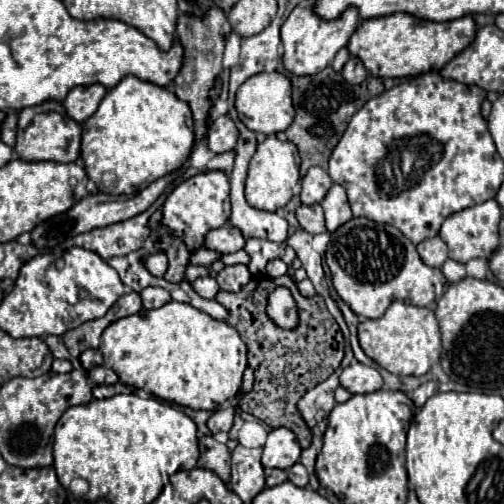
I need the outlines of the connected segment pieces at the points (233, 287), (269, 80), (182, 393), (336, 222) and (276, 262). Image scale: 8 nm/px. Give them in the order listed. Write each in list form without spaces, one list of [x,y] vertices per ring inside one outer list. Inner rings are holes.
[[[233,265],[233,267],[225,267],[221,273],[217,273],[215,279],[223,291],[237,293],[237,291],[241,291],[241,287],[245,287],[249,283],[251,273],[249,273],[247,265]]]
[[[271,71],[271,73],[257,73],[249,77],[237,91],[235,107],[243,119],[243,123],[257,133],[277,135],[283,133],[295,119],[295,107],[291,101],[291,81],[287,75]]]
[[[169,301],[159,309],[141,311],[111,323],[101,335],[101,345],[105,365],[111,367],[125,385],[145,389],[163,401],[191,409],[215,411],[223,401],[235,397],[247,367],[247,347],[231,325],[209,317],[189,303],[177,301]]]
[[[333,185],[327,193],[327,197],[323,199],[323,211],[325,211],[325,219],[327,219],[327,231],[333,233],[337,227],[341,227],[343,223],[347,223],[351,219],[351,209],[347,203],[347,193],[341,185]]]
[[[273,259],[267,263],[267,275],[269,277],[281,277],[287,273],[287,265],[281,259]]]

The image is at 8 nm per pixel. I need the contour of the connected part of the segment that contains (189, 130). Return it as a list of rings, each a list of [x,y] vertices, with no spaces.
[[[127,75],[125,79],[121,79],[117,87],[109,89],[99,109],[95,111],[95,115],[83,123],[81,157],[85,163],[87,177],[93,179],[101,191],[111,195],[129,195],[129,189],[139,191],[149,183],[153,183],[155,179],[165,177],[185,165],[185,161],[189,159],[195,147],[193,127],[195,127],[195,121],[189,105],[181,101],[171,89]]]

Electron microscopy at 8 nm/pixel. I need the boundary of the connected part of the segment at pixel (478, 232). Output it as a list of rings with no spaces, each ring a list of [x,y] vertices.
[[[489,199],[485,203],[479,203],[479,205],[473,205],[473,207],[459,211],[459,213],[453,213],[449,219],[445,219],[439,235],[449,247],[449,257],[453,261],[459,261],[459,263],[467,263],[475,257],[483,257],[483,259],[491,257],[491,253],[499,245],[499,221],[501,221],[501,217],[503,217],[501,207],[497,205],[495,199]]]

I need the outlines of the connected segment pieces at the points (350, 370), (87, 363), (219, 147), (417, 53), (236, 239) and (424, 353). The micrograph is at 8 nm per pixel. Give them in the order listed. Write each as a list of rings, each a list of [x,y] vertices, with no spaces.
[[[353,361],[347,369],[343,369],[339,379],[349,393],[373,393],[383,387],[383,379],[379,371],[359,361]]]
[[[95,349],[85,351],[79,359],[81,359],[81,365],[83,365],[85,371],[89,371],[89,369],[95,367],[95,365],[101,365],[101,355],[99,355],[99,351],[95,351]]]
[[[229,115],[217,117],[211,127],[209,127],[209,137],[207,137],[207,147],[213,153],[225,153],[233,151],[239,139],[239,129],[235,127],[233,119]]]
[[[393,13],[365,19],[349,39],[351,55],[357,55],[371,75],[409,77],[427,71],[439,71],[475,39],[477,27],[471,15],[453,21],[427,21],[411,13]]]
[[[227,223],[219,229],[209,231],[209,235],[205,237],[205,247],[215,249],[219,253],[235,253],[245,247],[245,237],[237,227]]]
[[[393,301],[383,317],[359,323],[359,343],[367,357],[393,375],[425,375],[441,355],[441,333],[433,309]]]

